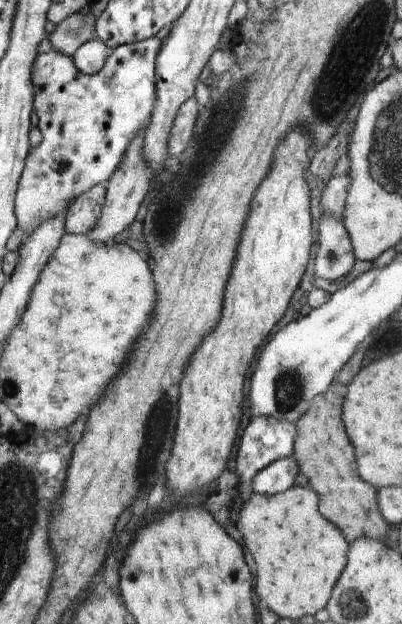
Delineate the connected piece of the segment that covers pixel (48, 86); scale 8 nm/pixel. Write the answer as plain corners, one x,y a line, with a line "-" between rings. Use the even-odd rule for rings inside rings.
153,37
147,39
146,41
141,41
137,44
123,45
118,49
114,49
108,58
108,62
105,68
99,74
88,75
79,70
76,65
74,57
70,57
55,48
52,48
48,53
42,53
37,57
34,64
33,82
36,87
36,113
39,116
39,127
43,131
44,139
39,143
39,146
32,148
32,153
29,155
27,166
24,172
24,177
22,178
20,184
20,193
18,194
18,199
16,202
16,211
18,218
20,219
20,227
23,230
24,239
29,238
34,230
42,223
45,219
49,217
56,217
59,213
68,212
73,201
81,194
91,190
94,186
98,184
108,185
110,180
114,177
115,171
118,171
121,162
124,161
125,154
128,153
130,146
132,145
132,140
138,137
138,134
142,132
143,129
147,130
147,126
152,119
154,110
156,109
156,104
158,101
158,88
157,88
157,63
159,58
159,53
162,51
165,39

